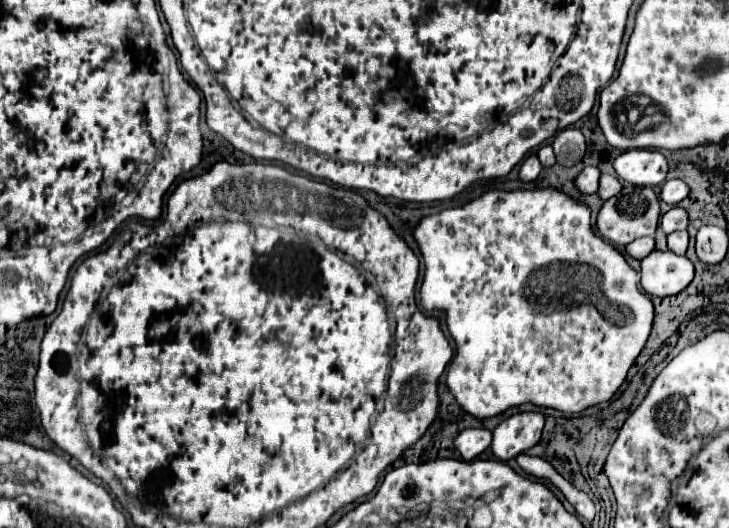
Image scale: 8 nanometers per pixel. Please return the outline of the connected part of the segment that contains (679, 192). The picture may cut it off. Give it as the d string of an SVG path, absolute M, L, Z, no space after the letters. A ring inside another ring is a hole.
M679 179L665 181L663 187L661 187L661 201L669 203L669 205L677 205L687 195L689 195L689 187L683 181L679 181Z

